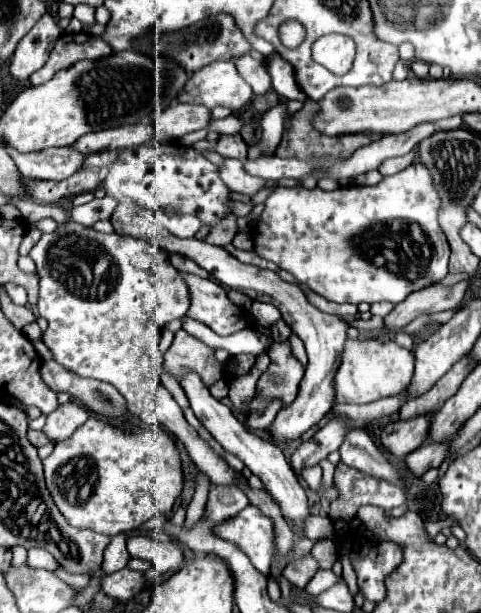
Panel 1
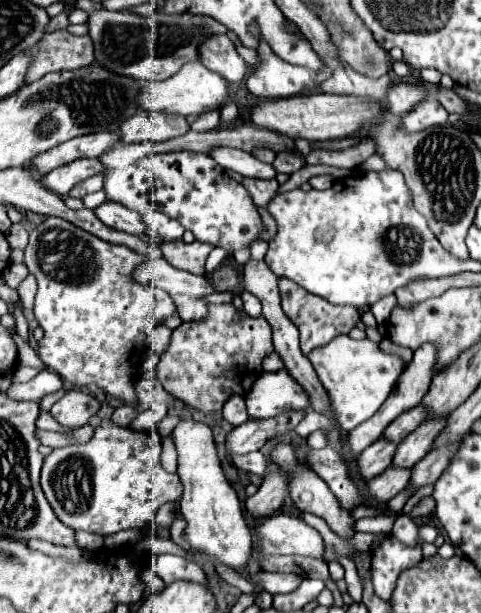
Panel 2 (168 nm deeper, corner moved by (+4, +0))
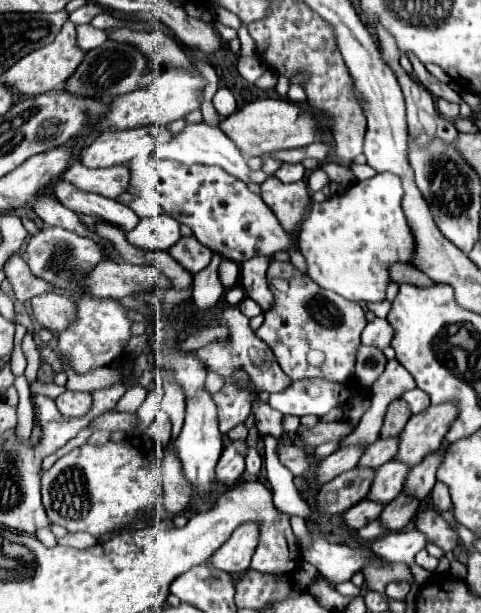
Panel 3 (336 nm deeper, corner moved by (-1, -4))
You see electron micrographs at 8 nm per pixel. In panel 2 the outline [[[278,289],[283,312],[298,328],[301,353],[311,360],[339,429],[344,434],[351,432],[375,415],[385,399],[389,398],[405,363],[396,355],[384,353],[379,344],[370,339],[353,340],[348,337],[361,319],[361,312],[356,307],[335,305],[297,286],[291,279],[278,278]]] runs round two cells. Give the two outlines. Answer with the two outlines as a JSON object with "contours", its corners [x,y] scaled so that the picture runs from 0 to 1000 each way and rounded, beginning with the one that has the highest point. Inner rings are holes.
{"contours":[[[[578,454],[578,471],[588,509],[620,535],[626,576],[634,581],[642,581],[655,569],[682,563],[701,548],[723,546],[751,520],[751,509],[740,501],[696,498],[617,467],[605,455]]],[[[709,546],[682,563],[647,573],[640,581],[684,649],[696,687],[715,708],[780,677],[840,605],[842,592],[834,584],[798,576],[788,566],[786,560],[763,551],[734,555],[723,546]]]]}

